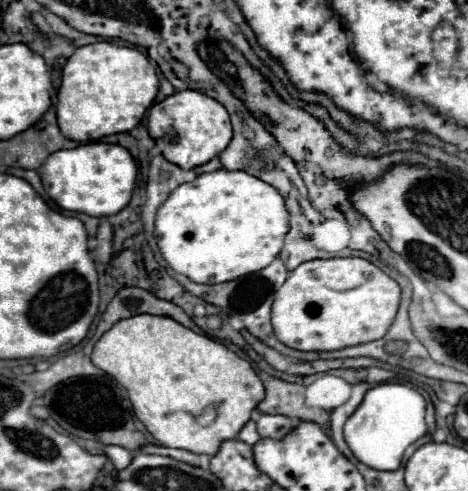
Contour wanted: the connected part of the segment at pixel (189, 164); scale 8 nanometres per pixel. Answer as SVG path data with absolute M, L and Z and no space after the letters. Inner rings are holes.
M188 89L176 91L164 101L152 105L148 111L148 133L156 139L156 145L170 163L182 169L192 169L218 157L228 147L232 139L232 125L228 111L216 99Z

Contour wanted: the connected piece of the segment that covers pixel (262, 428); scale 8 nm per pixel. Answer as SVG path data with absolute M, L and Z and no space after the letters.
M260 415L260 419L256 421L256 431L260 437L280 439L280 435L286 435L288 431L292 431L292 427L294 421L284 415Z

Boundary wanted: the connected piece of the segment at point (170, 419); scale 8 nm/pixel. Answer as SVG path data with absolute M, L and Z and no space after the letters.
M134 315L122 319L96 341L92 363L126 387L136 417L156 441L164 447L186 449L210 457L218 451L222 441L238 437L240 429L250 421L252 409L264 399L264 385L246 359L238 357L222 343L198 335L168 317Z

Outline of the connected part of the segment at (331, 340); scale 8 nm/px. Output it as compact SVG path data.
M360 257L314 259L290 271L284 285L274 293L272 325L276 337L292 349L334 351L382 339L396 317L398 305L400 305L400 285L374 263Z

